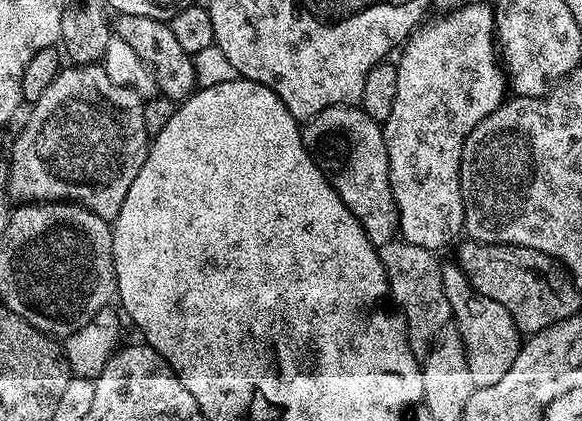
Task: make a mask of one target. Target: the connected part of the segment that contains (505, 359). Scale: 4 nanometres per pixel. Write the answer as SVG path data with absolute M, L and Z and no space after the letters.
M457 262L441 264L444 281L444 297L450 302L452 323L458 328L463 339L464 353L468 361L468 370L472 373L472 381L476 387L496 385L508 369L512 369L512 361L516 361L516 353L522 348L524 339L514 319L504 309L504 305L492 301L492 297L484 297L475 291L469 277L462 272Z

